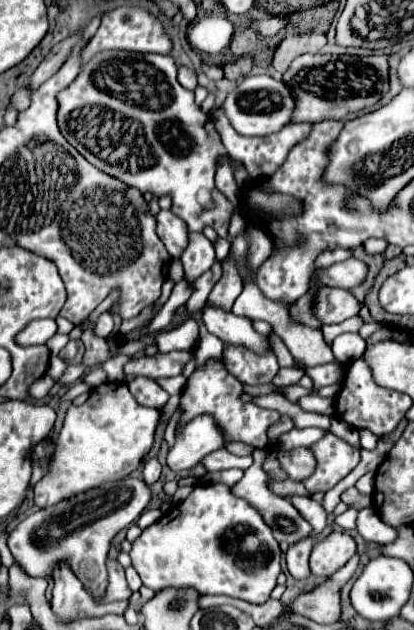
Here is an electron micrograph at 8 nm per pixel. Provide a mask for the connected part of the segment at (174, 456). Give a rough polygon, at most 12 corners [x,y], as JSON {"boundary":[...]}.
{"boundary":[[199,415],[175,435],[169,469],[193,469],[225,445],[209,415]]}

